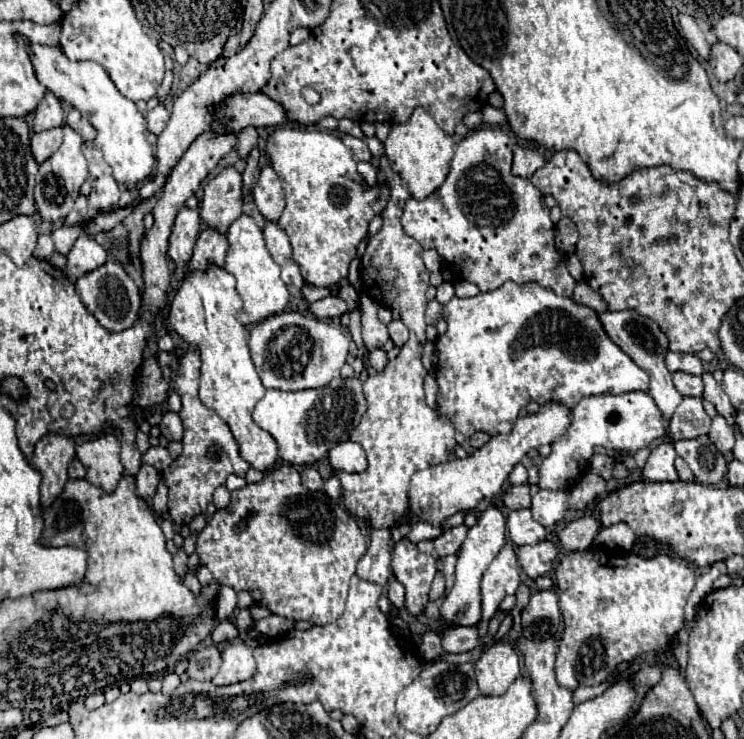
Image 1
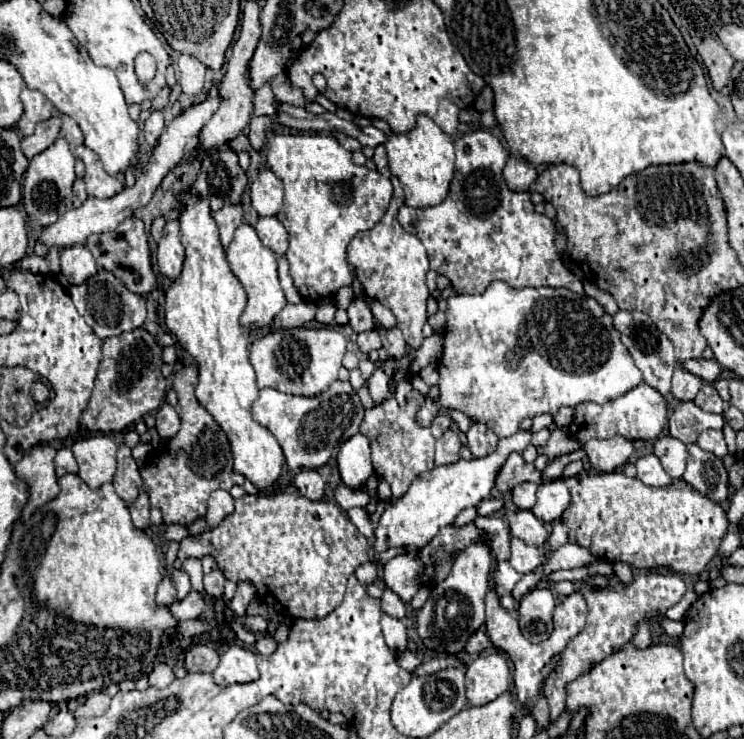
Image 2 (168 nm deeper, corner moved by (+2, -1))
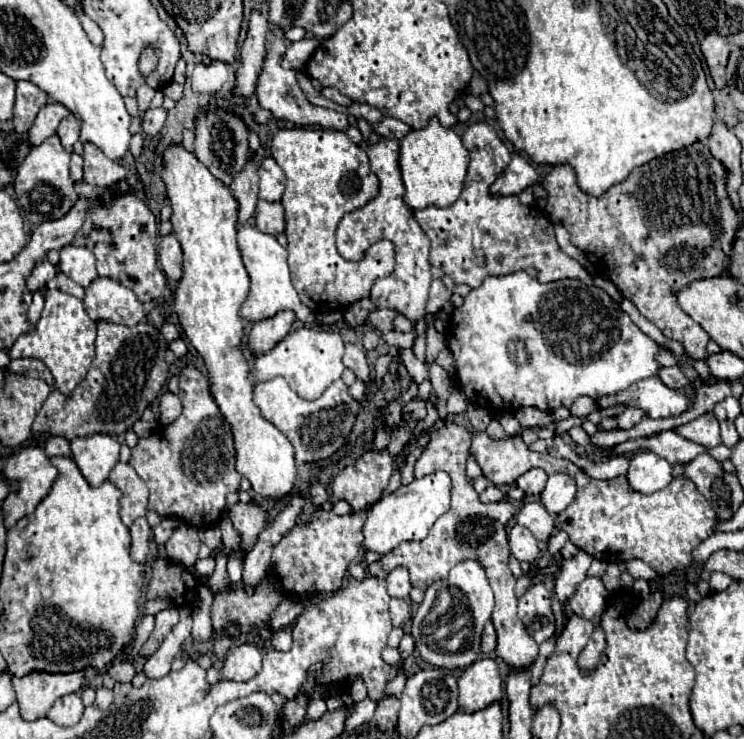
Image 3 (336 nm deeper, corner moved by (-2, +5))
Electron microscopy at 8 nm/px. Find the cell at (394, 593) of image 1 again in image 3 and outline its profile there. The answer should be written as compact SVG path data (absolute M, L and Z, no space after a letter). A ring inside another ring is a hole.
M391 599L389 613L391 613L393 627L403 627L411 619L411 607L405 599Z

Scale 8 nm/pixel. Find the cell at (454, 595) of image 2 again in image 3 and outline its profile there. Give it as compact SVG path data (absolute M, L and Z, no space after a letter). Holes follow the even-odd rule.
M463 561L455 565L449 571L447 583L435 583L425 591L425 599L413 615L411 635L415 639L417 653L433 667L443 667L449 671L469 667L479 659L481 633L485 623L491 619L491 611L493 591L481 565L477 561Z

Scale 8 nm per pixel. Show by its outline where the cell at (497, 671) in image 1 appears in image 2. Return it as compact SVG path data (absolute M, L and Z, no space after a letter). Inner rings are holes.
M503 653L477 657L467 665L467 699L469 705L485 705L509 689L509 663Z

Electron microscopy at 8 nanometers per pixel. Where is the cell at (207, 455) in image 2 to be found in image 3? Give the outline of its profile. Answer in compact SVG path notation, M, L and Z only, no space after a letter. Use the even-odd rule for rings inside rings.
M185 367L179 375L179 389L183 413L163 429L165 445L159 445L157 435L141 437L131 449L129 465L149 487L147 509L163 519L171 517L197 529L209 529L221 521L227 493L239 491L241 475L235 469L233 435L211 395L209 379L201 371Z

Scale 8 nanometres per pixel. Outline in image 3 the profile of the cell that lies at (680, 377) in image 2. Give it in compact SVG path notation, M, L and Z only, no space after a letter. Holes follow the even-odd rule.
M679 365L673 367L661 367L659 369L659 379L669 387L669 389L685 389L689 385L689 381L685 379L683 371Z

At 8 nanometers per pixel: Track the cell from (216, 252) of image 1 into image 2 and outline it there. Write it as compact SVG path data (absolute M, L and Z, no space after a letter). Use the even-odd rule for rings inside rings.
M227 205L223 209L219 209L217 213L213 213L213 219L219 227L219 237L221 237L221 245L223 249L229 247L235 229L241 225L243 221L243 209L241 205Z

